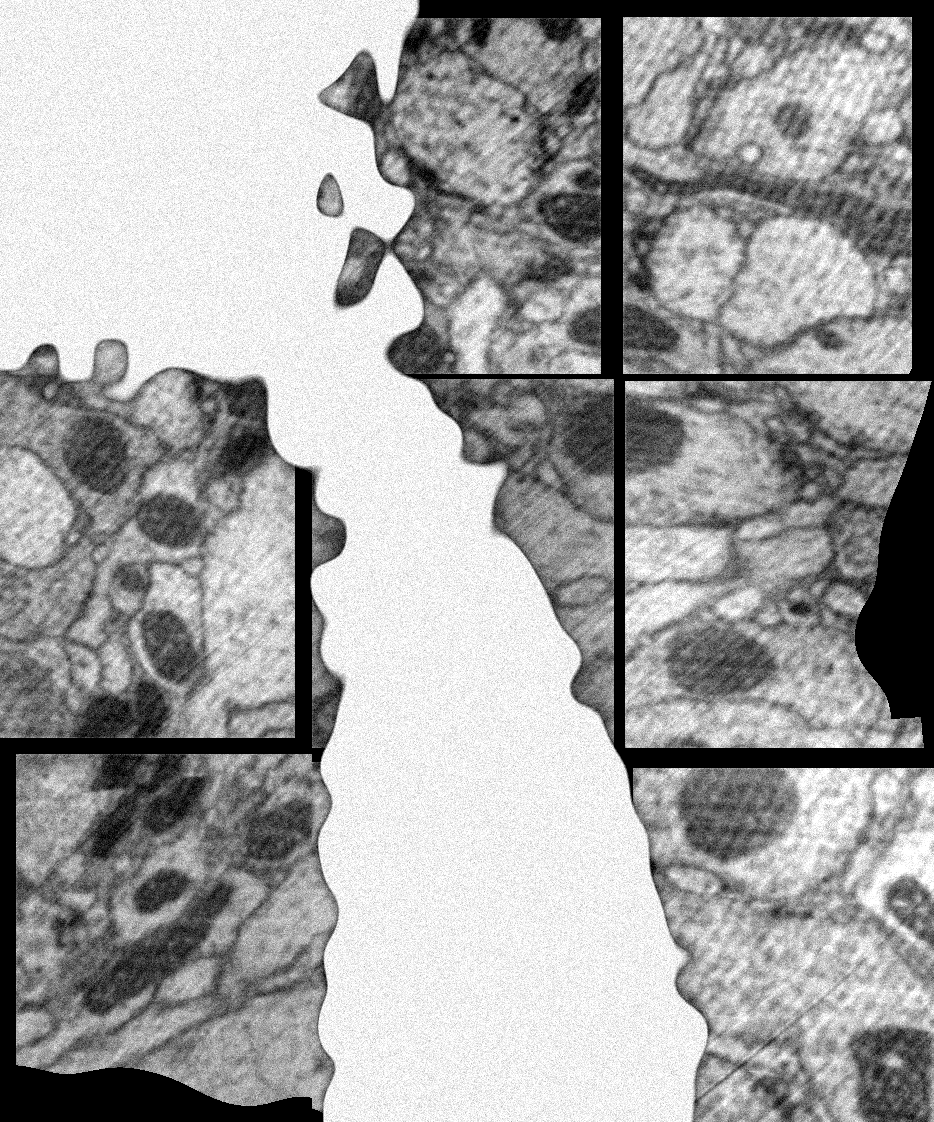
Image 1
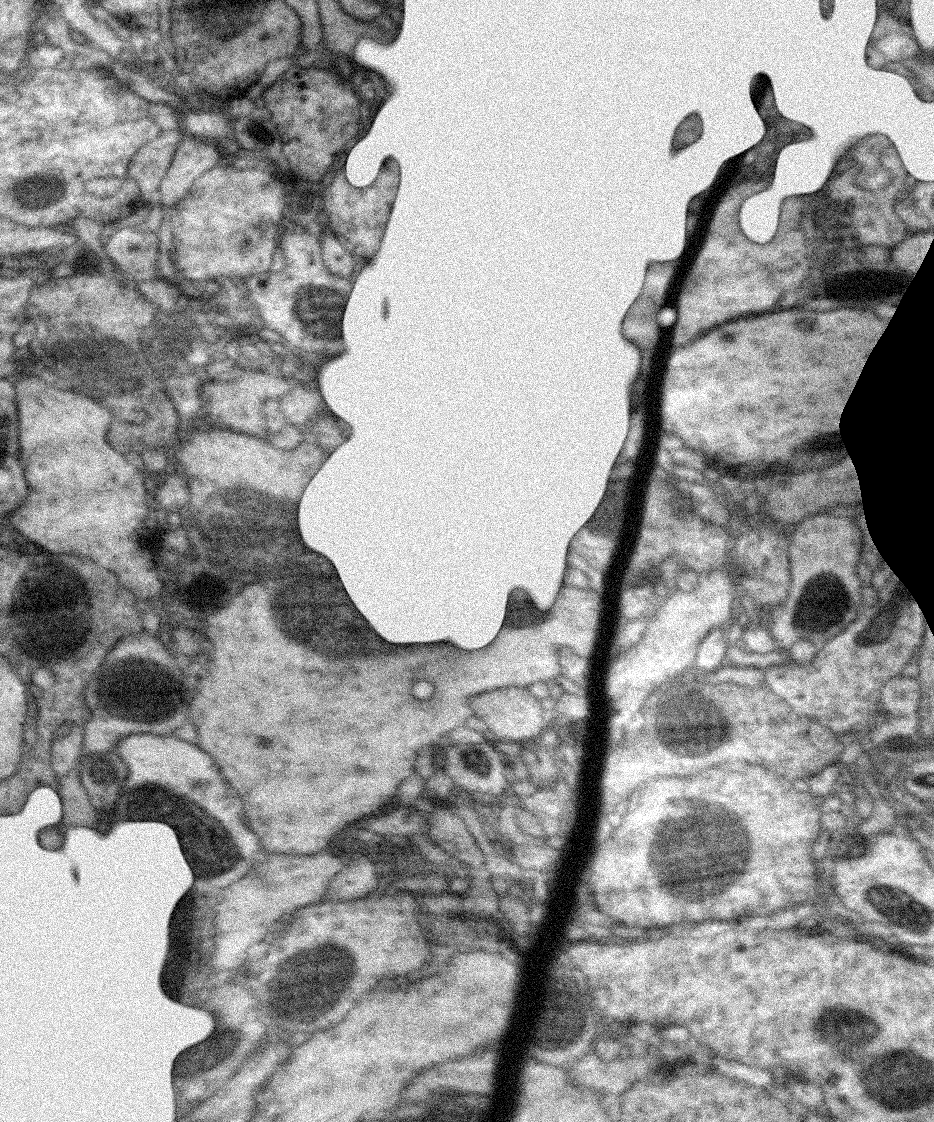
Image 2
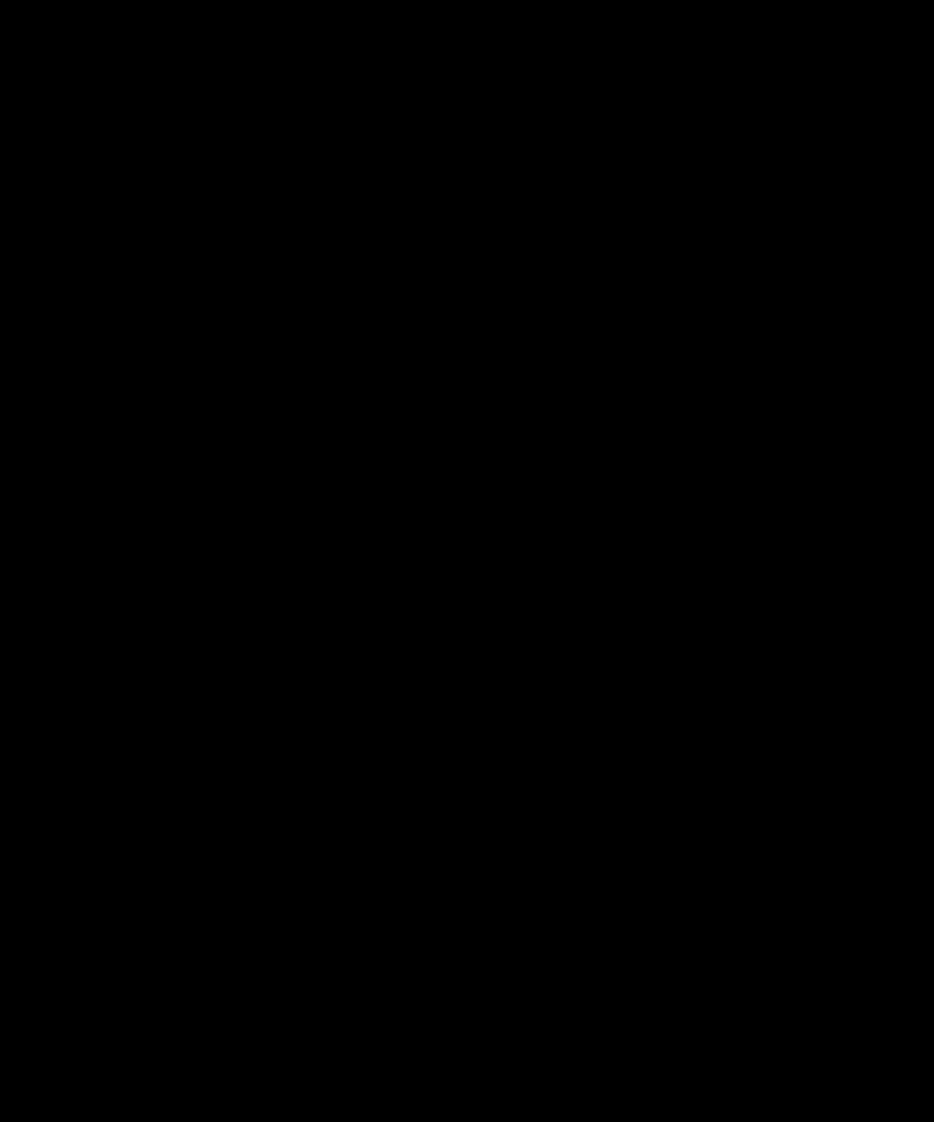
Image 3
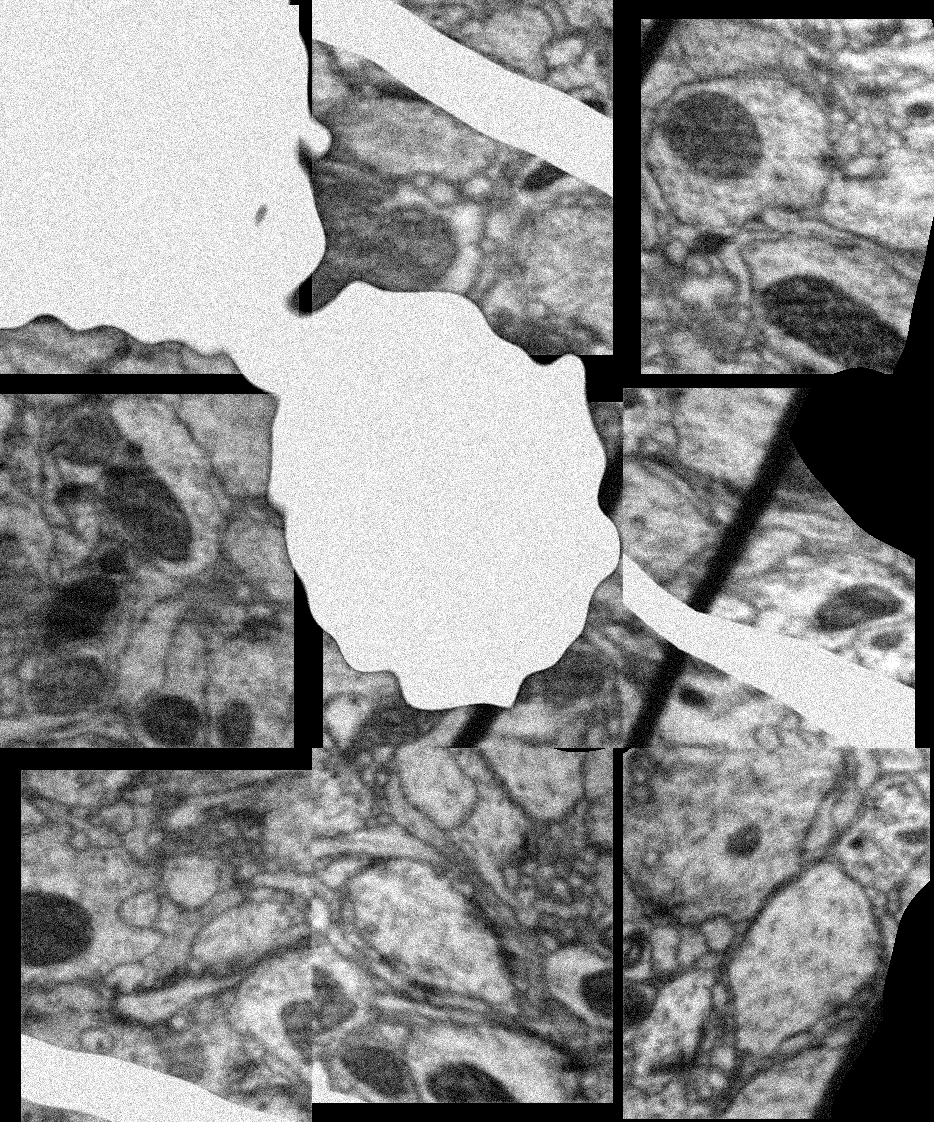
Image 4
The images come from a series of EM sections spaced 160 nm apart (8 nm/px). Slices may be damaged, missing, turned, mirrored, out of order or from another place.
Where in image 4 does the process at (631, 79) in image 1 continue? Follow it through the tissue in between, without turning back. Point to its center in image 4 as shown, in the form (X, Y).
(534, 753)

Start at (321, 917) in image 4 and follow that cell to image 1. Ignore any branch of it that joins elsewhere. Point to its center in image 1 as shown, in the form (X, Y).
(398, 172)

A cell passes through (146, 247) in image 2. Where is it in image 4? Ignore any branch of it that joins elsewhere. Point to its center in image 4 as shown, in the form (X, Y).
(124, 980)

